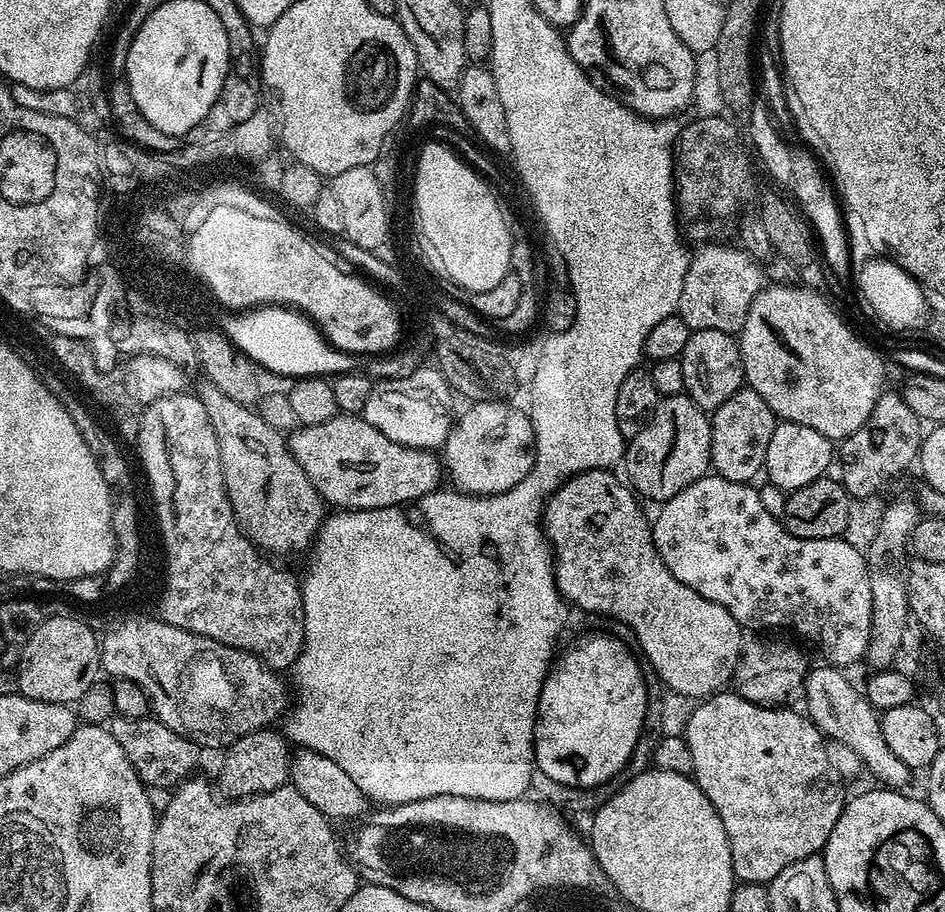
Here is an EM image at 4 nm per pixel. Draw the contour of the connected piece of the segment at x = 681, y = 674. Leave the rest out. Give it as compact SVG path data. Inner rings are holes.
M606 468L586 470L585 472L578 473L576 476L569 476L555 492L549 495L544 505L542 527L545 536L548 538L549 545L554 549L556 588L571 607L573 604L574 607L581 608L584 612L601 612L604 616L613 616L614 619L621 620L624 624L629 624L632 627L633 634L636 635L637 642L640 643L641 649L639 648L639 651L642 653L642 656L642 651L644 651L645 657L643 656L643 659L645 661L648 659L647 663L657 672L658 678L668 692L677 692L680 695L691 696L693 698L700 698L705 694L715 693L723 685L720 684L723 680L724 682L731 681L733 677L733 665L739 662L742 647L742 639L740 640L742 625L722 606L718 606L718 602L710 602L710 598L702 598L702 594L698 594L698 590L691 589L684 582L680 582L674 574L668 572L668 568L664 565L663 558L661 558L659 550L652 540L649 517L644 517L644 512L640 509L641 501L638 499L635 491L621 477L620 481L615 476L616 474L615 471Z

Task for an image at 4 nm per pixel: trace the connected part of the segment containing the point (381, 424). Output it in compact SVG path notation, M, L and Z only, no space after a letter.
M420 366L409 376L377 379L362 415L370 426L374 426L374 430L382 430L390 442L411 448L440 450L448 440L448 431L454 423L454 416L448 413L448 403L452 398L454 392L441 376L440 369L436 366Z

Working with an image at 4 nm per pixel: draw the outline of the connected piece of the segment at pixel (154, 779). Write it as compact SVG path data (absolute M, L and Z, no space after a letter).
M117 715L115 719L116 721L110 724L110 731L114 738L114 742L118 742L118 746L122 746L122 754L126 754L126 758L130 758L130 766L134 766L138 778L149 789L175 789L195 773L192 771L195 770L196 763L200 760L202 748L194 741L180 733L175 733L174 730L164 725L162 721L155 718L149 718L148 716L143 716L142 718L126 718L125 716Z

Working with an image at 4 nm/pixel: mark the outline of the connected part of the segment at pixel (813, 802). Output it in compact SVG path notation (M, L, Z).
M732 690L724 691L717 691L715 694L709 695L703 702L695 705L689 716L688 724L683 730L682 737L687 742L690 755L693 758L691 775L696 781L696 785L706 794L706 798L710 798L714 810L718 810L718 818L722 818L722 826L726 826L726 838L730 842L730 854L732 855L732 869L737 881L745 884L767 885L775 876L782 874L782 870L786 870L786 866L790 866L807 856L823 853L826 842L830 838L830 830L834 830L834 822L838 822L846 803L845 785L842 783L840 775L834 770L834 766L830 766L830 758L826 754L824 733L819 732L813 726L803 711L791 712L790 709L792 708L788 706L756 704L754 701L748 701L737 695Z

